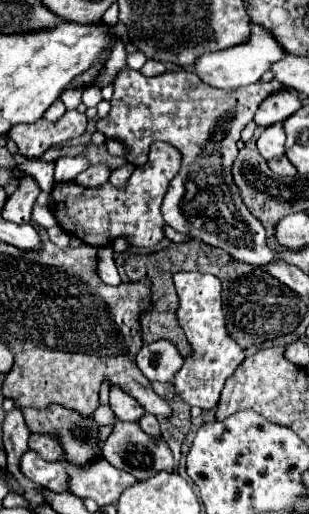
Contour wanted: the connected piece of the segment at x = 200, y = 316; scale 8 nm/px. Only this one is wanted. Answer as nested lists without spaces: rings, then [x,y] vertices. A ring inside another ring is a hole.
[[[177,272],[173,274],[173,284],[179,296],[177,322],[183,328],[195,354],[185,358],[185,364],[175,374],[173,386],[183,402],[189,406],[199,406],[203,410],[215,408],[225,380],[237,370],[245,358],[245,350],[229,338],[225,330],[225,316],[221,310],[221,282],[213,274],[201,272]]]

